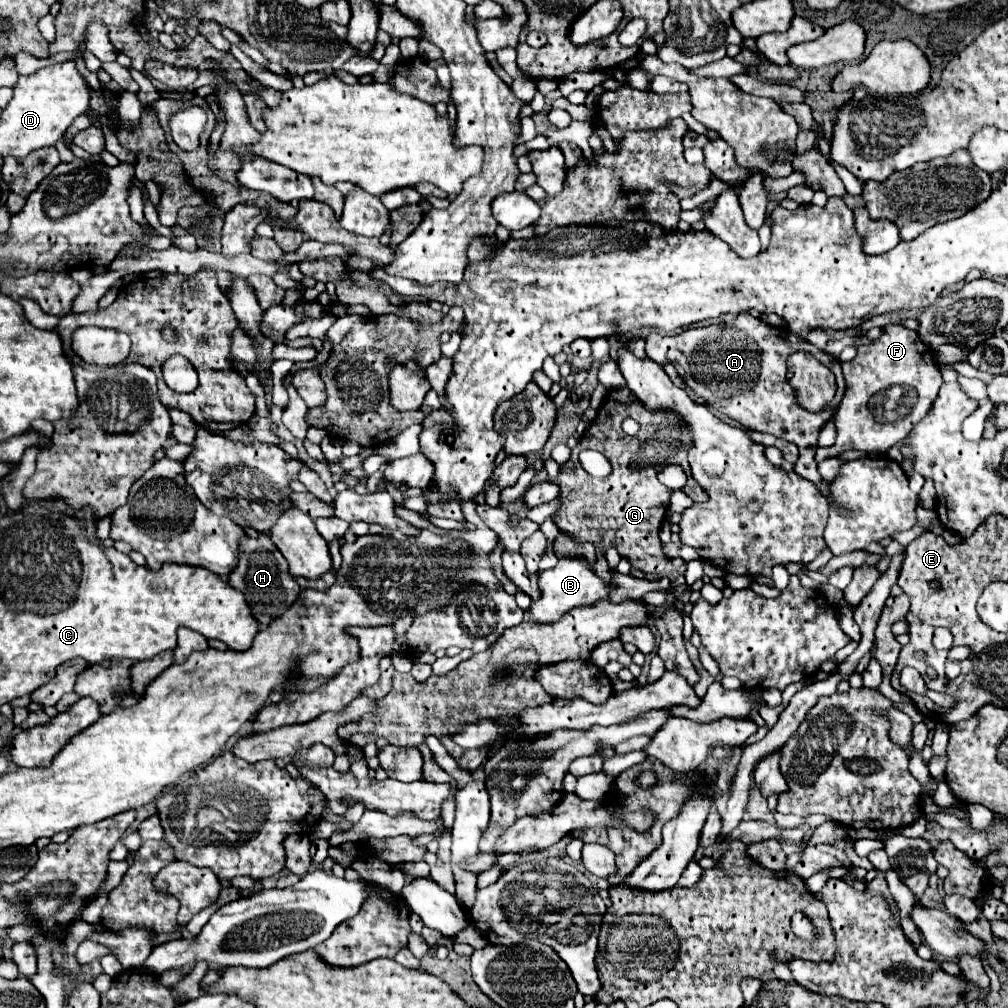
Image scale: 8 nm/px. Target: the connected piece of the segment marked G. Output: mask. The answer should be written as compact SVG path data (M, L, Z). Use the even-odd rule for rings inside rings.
M619 388L609 394L607 402L599 408L597 418L591 422L591 426L585 430L579 444L573 448L571 460L561 466L559 476L553 480L561 488L559 492L561 506L555 512L553 520L555 520L555 526L561 532L569 534L577 544L589 542L595 548L599 548L601 554L605 554L605 550L615 546L619 556L627 558L635 570L659 576L663 574L667 566L665 554L663 552L659 554L659 548L661 548L659 528L665 520L671 490L657 480L659 470L655 468L655 464L651 462L639 464L639 460L645 460L645 444L655 444L661 440L665 442L677 440L679 446L689 444L687 440L689 430L681 424L681 420L677 420L677 416L669 416L669 414L655 416L657 418L655 422L653 422L653 416L649 416L645 418L645 426L643 426L643 410L645 408L641 406L641 402L635 400L627 388ZM625 418L633 418L641 424L641 430L637 436L633 438L625 436L625 432L621 430L621 424ZM585 448L601 452L611 462L613 470L605 480L595 480L581 468L577 456L579 456L579 450L585 450Z

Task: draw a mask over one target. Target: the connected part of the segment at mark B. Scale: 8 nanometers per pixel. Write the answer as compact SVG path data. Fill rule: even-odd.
M561 558L555 568L539 574L539 590L541 590L541 598L529 606L527 616L531 622L551 624L577 606L595 604L603 600L607 588L605 582L597 580L597 574L593 574L593 570L587 564L583 564L579 558Z

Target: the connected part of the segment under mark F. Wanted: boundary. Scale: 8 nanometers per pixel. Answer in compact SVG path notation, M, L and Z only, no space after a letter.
M883 326L883 334L871 346L859 346L857 356L843 364L843 376L847 390L833 414L837 442L831 448L816 450L818 464L843 450L887 452L905 440L917 420L929 412L943 384L935 352L921 342L917 330L905 326Z

